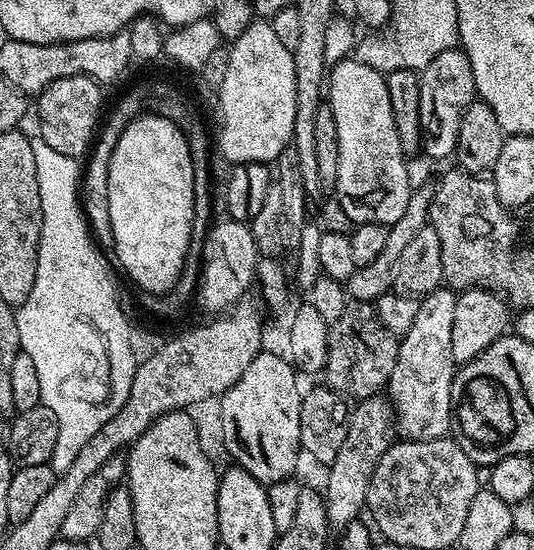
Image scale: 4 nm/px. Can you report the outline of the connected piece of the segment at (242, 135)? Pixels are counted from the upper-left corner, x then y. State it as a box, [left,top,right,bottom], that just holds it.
[218,20,295,164]

